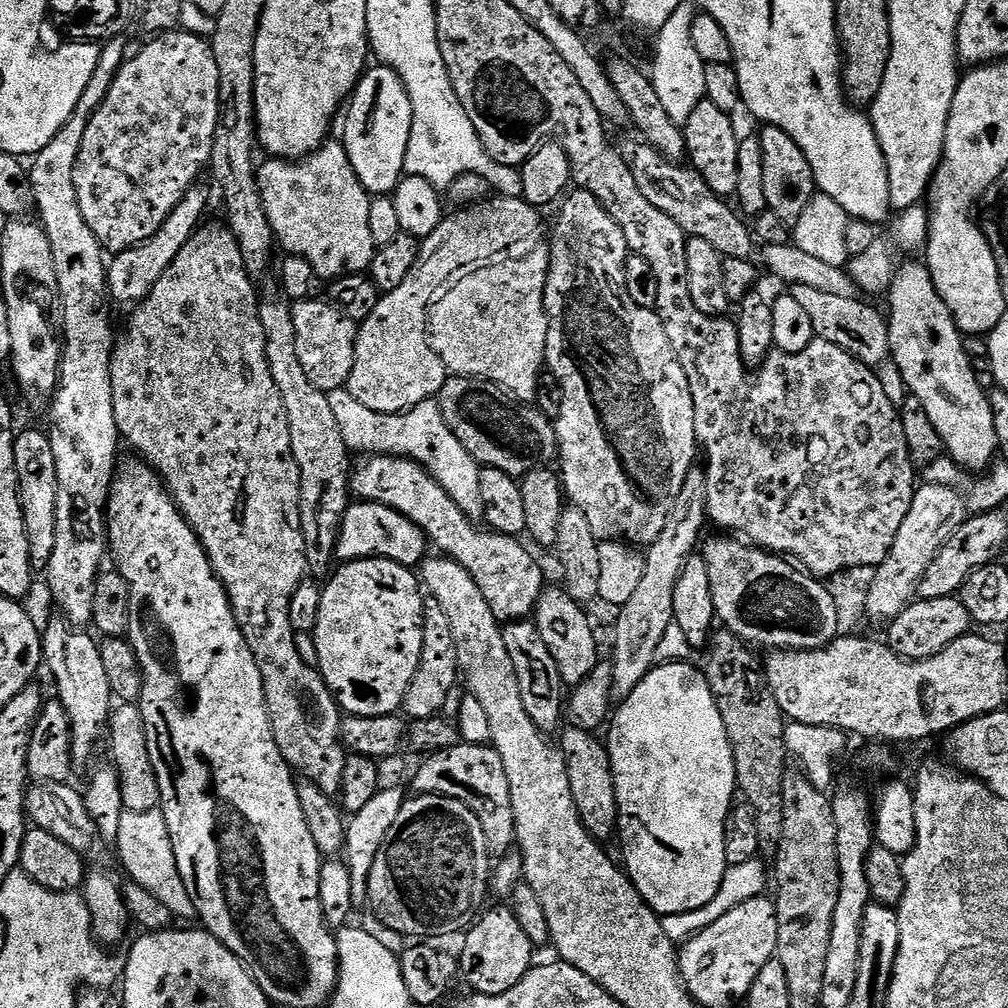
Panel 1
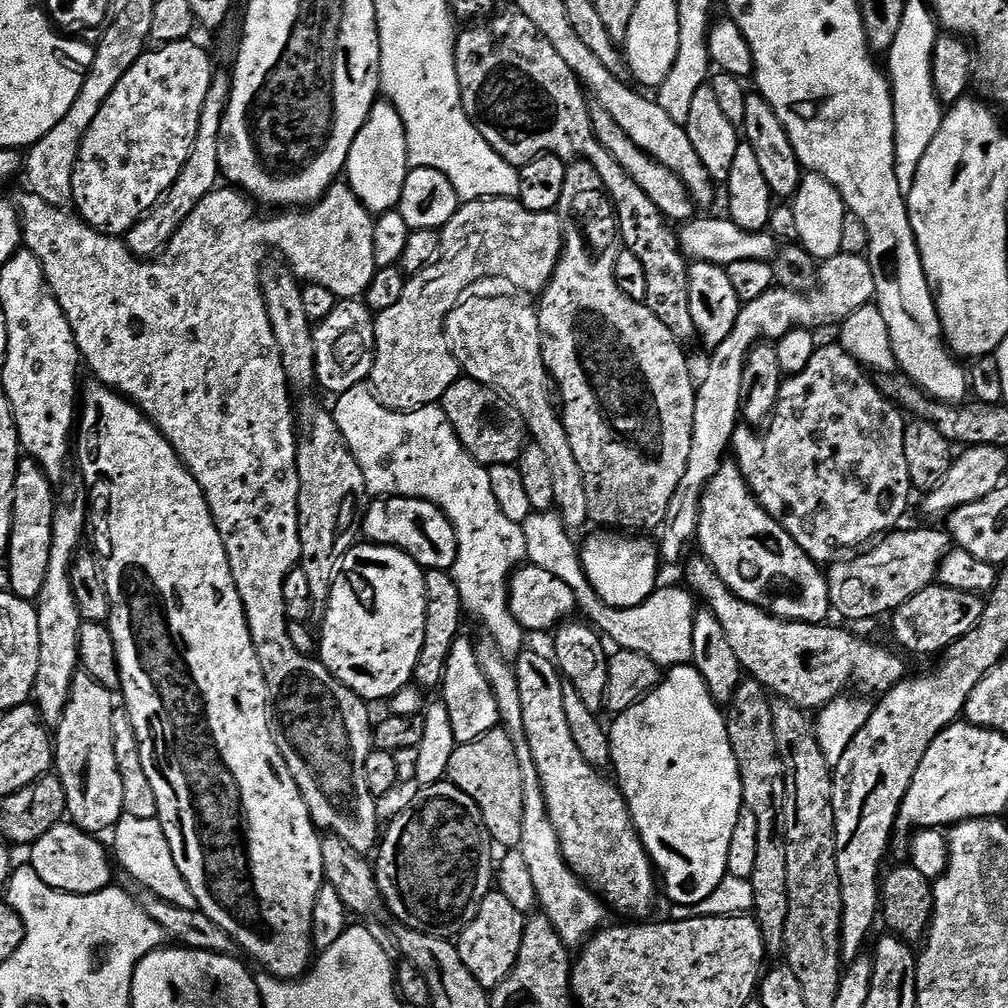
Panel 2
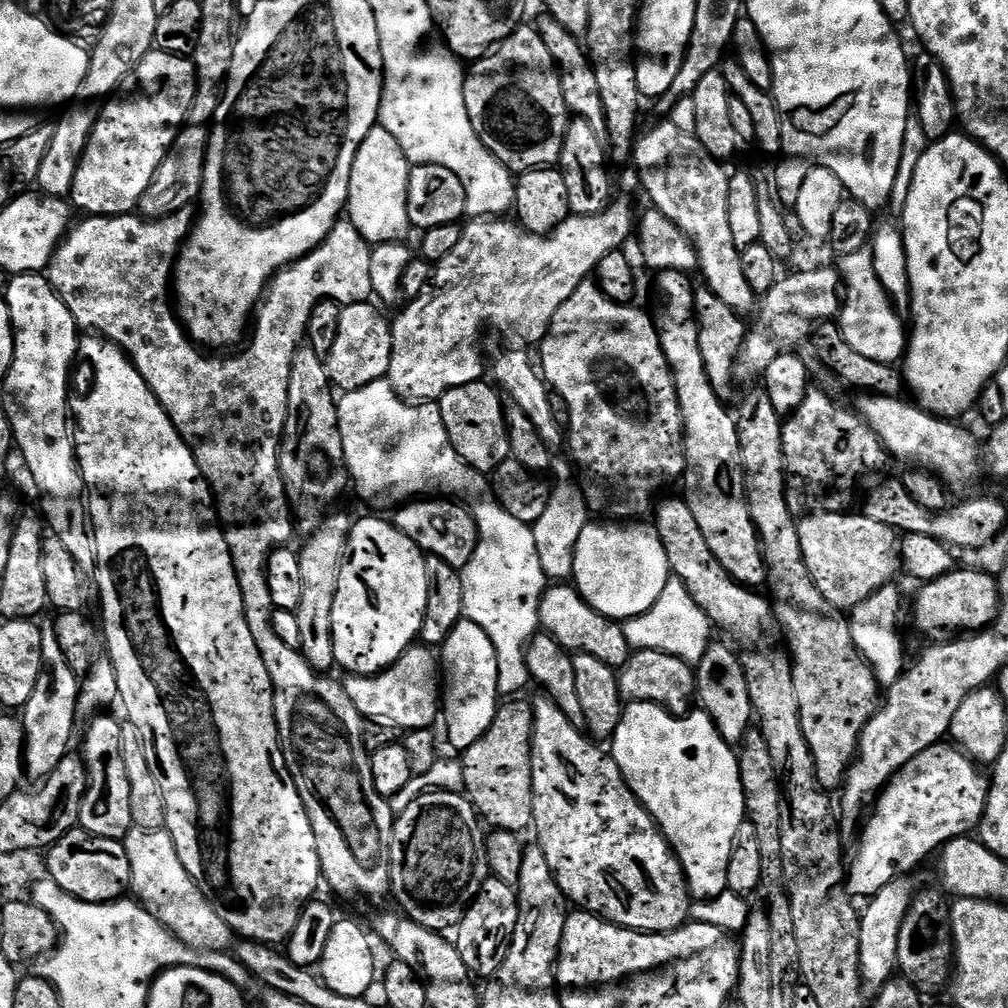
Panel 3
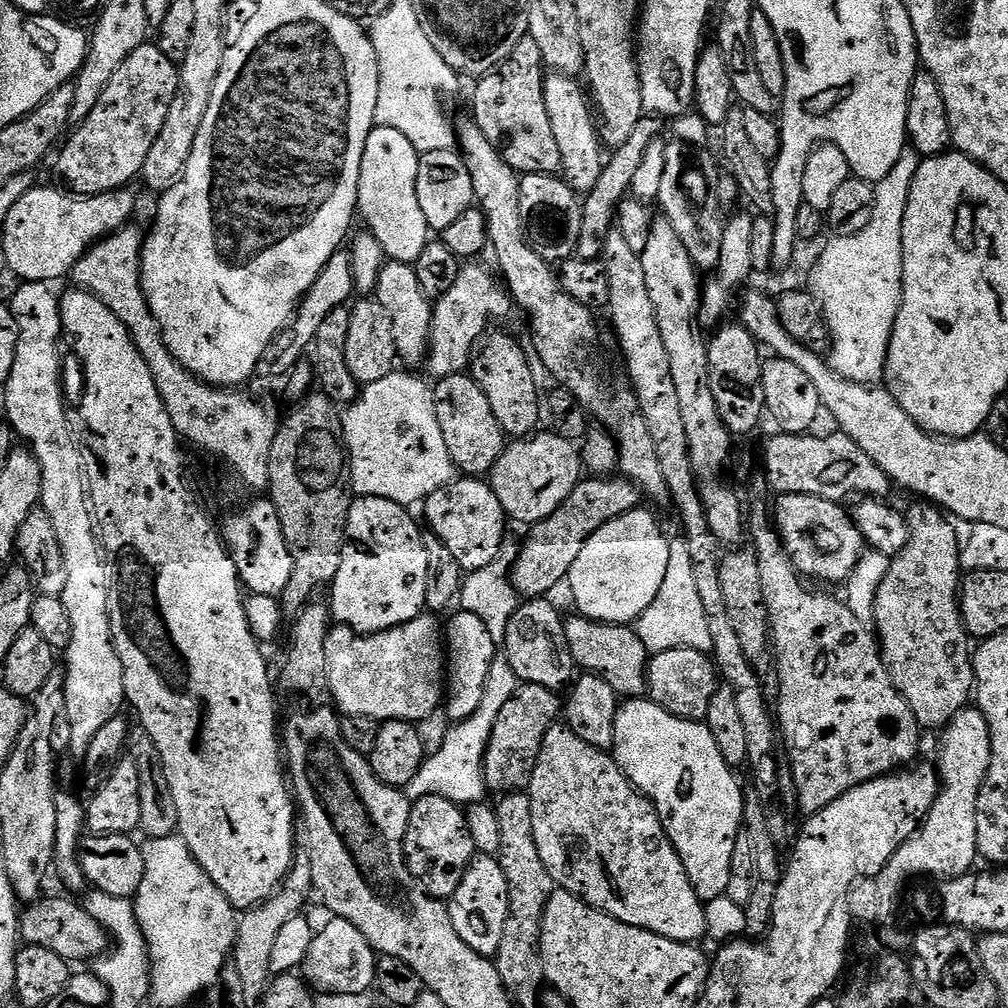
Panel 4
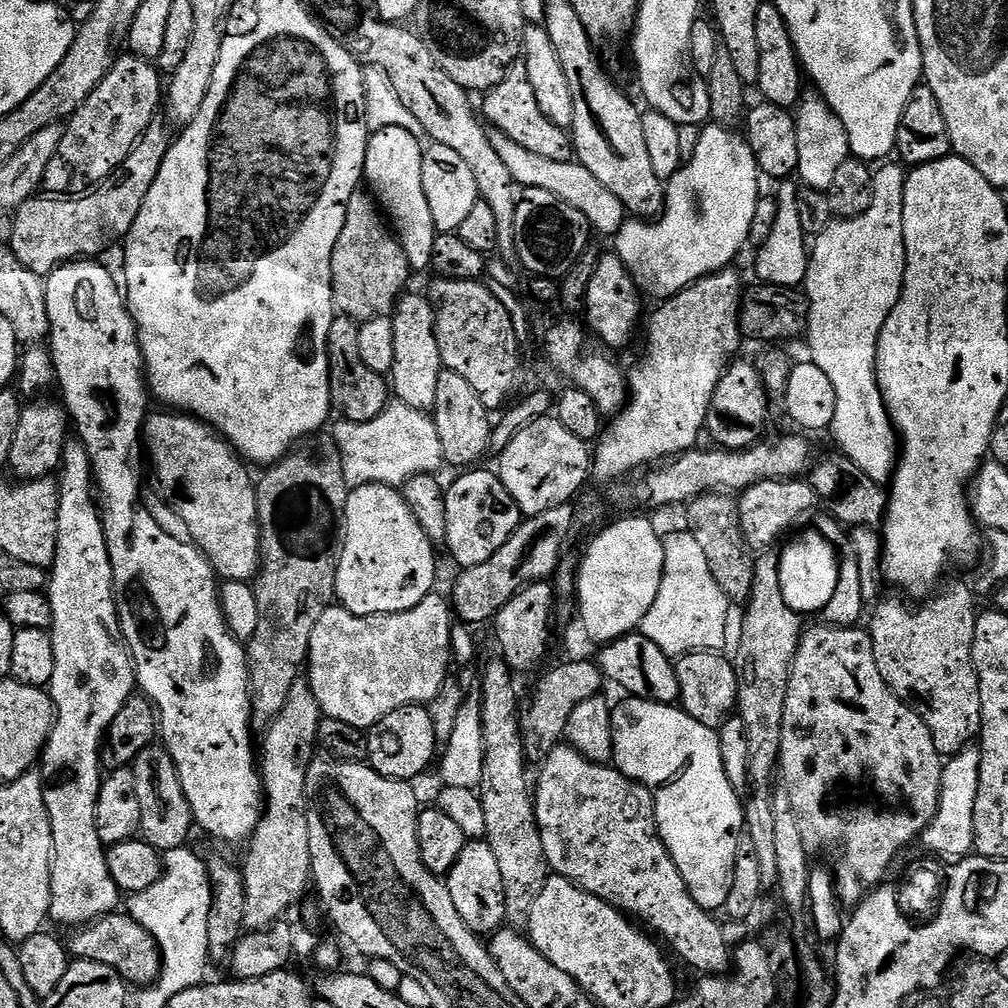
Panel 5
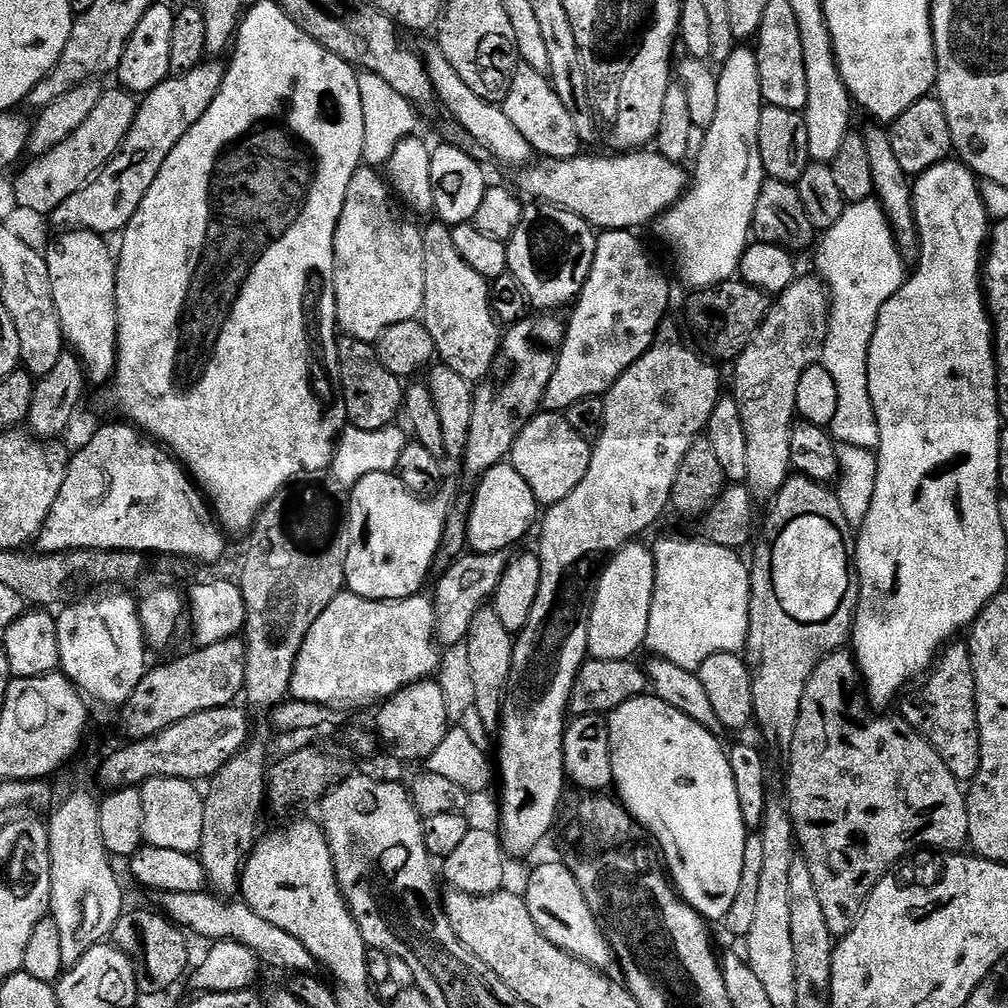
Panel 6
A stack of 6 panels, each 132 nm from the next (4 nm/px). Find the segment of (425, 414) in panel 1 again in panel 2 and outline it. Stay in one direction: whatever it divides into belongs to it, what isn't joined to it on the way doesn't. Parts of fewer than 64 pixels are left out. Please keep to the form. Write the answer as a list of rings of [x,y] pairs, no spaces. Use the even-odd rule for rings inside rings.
[[[367,383],[339,393],[335,400],[336,408],[331,409],[331,414],[338,422],[338,430],[342,430],[342,438],[346,438],[346,446],[352,451],[362,470],[365,489],[369,493],[372,491],[371,495],[376,498],[409,496],[430,502],[444,511],[458,538],[458,558],[454,558],[454,566],[450,571],[458,586],[465,613],[469,617],[477,616],[480,619],[481,626],[488,631],[485,632],[487,639],[504,656],[519,656],[526,648],[526,633],[508,609],[508,581],[513,572],[528,560],[526,534],[523,524],[510,522],[510,518],[502,514],[498,501],[494,499],[494,489],[490,486],[488,468],[479,464],[464,449],[440,404],[431,404],[413,412],[395,412],[380,404],[376,393],[370,390]]]

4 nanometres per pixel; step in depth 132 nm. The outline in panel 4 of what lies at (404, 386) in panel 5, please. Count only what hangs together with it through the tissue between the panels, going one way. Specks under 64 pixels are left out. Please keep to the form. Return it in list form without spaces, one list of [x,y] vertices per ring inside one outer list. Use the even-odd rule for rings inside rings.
[[[388,260],[378,274],[374,298],[382,306],[382,310],[386,310],[386,315],[390,317],[390,326],[394,326],[397,357],[403,363],[405,360],[408,364],[423,365],[428,354],[434,304],[422,290],[422,282],[418,282],[415,267],[397,260]]]

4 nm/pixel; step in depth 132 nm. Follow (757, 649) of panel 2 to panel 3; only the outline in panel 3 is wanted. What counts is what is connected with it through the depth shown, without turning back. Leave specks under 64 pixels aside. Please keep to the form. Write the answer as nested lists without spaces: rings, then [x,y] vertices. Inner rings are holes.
[[[676,496],[670,497],[669,500],[661,499],[654,508],[654,527],[666,550],[669,573],[684,583],[694,602],[698,602],[698,606],[719,631],[721,628],[722,631],[729,632],[734,639],[748,644],[744,646],[759,645],[759,640],[774,628],[773,605],[767,599],[764,601],[762,597],[755,596],[751,587],[736,583],[735,578],[722,566],[722,562],[714,558],[714,550],[710,550],[706,534],[702,534],[702,529],[698,527],[688,501]]]

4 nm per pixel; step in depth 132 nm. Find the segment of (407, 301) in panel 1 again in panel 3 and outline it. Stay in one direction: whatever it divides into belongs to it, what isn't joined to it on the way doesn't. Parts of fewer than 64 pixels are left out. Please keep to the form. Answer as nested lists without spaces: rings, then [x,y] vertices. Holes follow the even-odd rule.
[[[619,198],[613,199],[603,212],[594,214],[593,216],[578,216],[569,214],[560,225],[552,232],[547,232],[545,236],[533,236],[519,223],[513,222],[508,218],[476,218],[472,224],[464,224],[460,237],[458,238],[458,246],[454,246],[454,250],[450,250],[450,254],[446,254],[446,258],[442,258],[435,265],[432,273],[432,283],[428,285],[428,289],[422,295],[415,297],[404,308],[404,313],[397,320],[391,321],[392,326],[392,353],[390,354],[390,370],[386,377],[392,384],[392,389],[400,395],[401,400],[409,402],[436,402],[439,401],[442,394],[446,394],[452,388],[458,386],[466,386],[472,384],[475,380],[481,379],[486,372],[486,364],[484,368],[484,356],[480,353],[480,331],[484,327],[497,328],[500,332],[513,332],[520,340],[529,340],[532,346],[539,345],[543,340],[550,322],[554,318],[554,314],[558,314],[558,306],[562,306],[562,302],[566,302],[566,298],[570,298],[570,294],[574,294],[574,290],[578,290],[578,286],[582,286],[595,273],[596,267],[602,262],[602,258],[606,258],[606,254],[623,249],[624,243],[628,240],[628,235],[634,232],[634,216],[632,220],[632,208],[624,200]]]

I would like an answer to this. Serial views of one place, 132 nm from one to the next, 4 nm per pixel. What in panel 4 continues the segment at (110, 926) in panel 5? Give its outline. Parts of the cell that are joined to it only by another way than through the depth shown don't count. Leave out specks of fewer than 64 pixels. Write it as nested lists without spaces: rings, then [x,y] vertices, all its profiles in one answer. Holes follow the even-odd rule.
[[[67,895],[48,896],[29,903],[20,913],[20,938],[24,944],[42,946],[54,950],[58,958],[69,962],[75,960],[95,961],[110,948],[110,935],[98,921],[85,910],[83,903],[76,904]]]

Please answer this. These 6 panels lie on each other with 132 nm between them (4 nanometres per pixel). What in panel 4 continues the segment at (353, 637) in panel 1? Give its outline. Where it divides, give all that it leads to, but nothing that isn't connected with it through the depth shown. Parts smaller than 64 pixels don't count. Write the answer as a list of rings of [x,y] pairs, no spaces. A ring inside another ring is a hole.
[[[362,496],[348,506],[348,521],[344,531],[346,542],[340,551],[338,574],[330,585],[330,611],[337,625],[353,628],[361,634],[385,632],[399,624],[410,622],[425,611],[426,550],[422,546],[422,528],[412,521],[407,507],[386,498]]]

